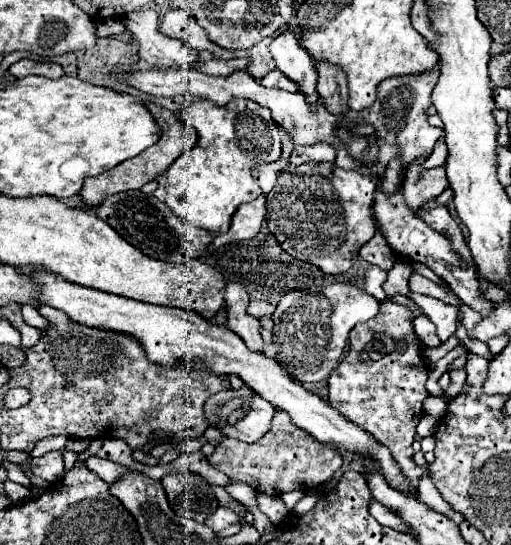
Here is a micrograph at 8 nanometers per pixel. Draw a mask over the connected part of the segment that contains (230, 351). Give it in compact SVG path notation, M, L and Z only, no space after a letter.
M16 268L16 270L20 274L30 276L30 280L34 284L38 284L40 304L46 304L46 306L52 306L52 308L64 312L76 324L82 324L88 328L110 330L110 332L120 332L120 334L136 338L138 344L144 348L148 360L152 360L154 364L172 366L184 358L198 358L198 360L204 360L214 374L240 376L258 396L262 396L276 408L288 412L292 422L298 428L310 432L316 440L330 444L338 450L350 450L350 452L378 460L388 484L394 486L396 490L404 492L406 496L410 496L408 484L404 484L404 478L400 476L400 468L396 468L396 462L390 458L390 452L386 448L376 444L376 440L372 440L372 436L368 436L368 432L364 432L362 428L356 428L356 424L352 424L350 420L344 420L328 402L324 402L316 394L310 394L302 384L294 382L278 366L278 362L274 358L268 358L258 352L250 352L248 346L234 332L228 332L228 328L214 326L208 320L204 320L202 316L182 310L182 308L152 306L146 302L132 300L132 298L86 288L86 286L74 284L74 282L62 280L60 276L56 276L44 268L36 268L36 270Z

